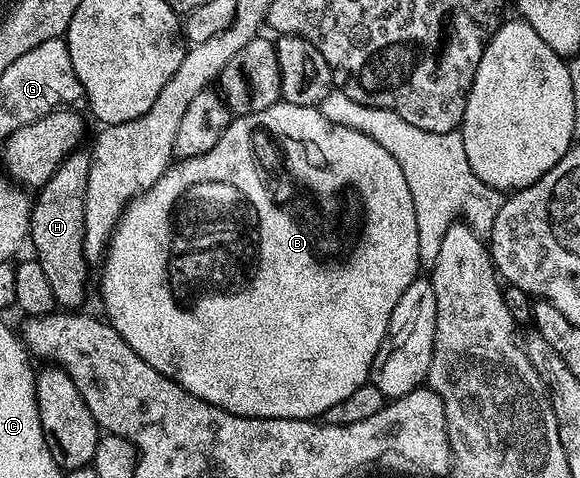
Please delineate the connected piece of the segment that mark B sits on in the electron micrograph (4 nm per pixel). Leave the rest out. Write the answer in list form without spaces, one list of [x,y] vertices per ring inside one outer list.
[[[282,100],[271,108],[263,108],[263,112],[258,114],[243,114],[234,117],[225,127],[215,148],[211,148],[211,152],[207,152],[203,156],[174,161],[156,184],[149,190],[143,191],[138,198],[129,201],[129,205],[121,213],[113,235],[109,237],[109,245],[106,246],[103,261],[100,263],[100,265],[102,264],[101,302],[105,305],[106,315],[104,314],[104,317],[109,325],[117,329],[119,336],[123,336],[123,340],[127,340],[127,344],[131,344],[133,351],[139,356],[143,356],[143,360],[147,360],[147,364],[151,364],[151,368],[155,368],[155,372],[163,372],[163,376],[167,376],[173,382],[178,382],[184,390],[191,392],[191,396],[199,396],[199,400],[207,400],[207,404],[221,406],[227,412],[237,414],[240,418],[317,420],[325,415],[327,408],[331,408],[331,404],[339,404],[339,400],[351,396],[351,392],[355,392],[355,388],[366,385],[370,381],[373,361],[383,344],[385,333],[389,331],[391,312],[395,312],[395,304],[399,304],[399,296],[403,296],[405,289],[419,277],[417,266],[419,267],[420,262],[417,229],[415,228],[415,206],[411,200],[411,190],[407,188],[407,178],[403,176],[403,168],[399,168],[399,160],[395,160],[395,156],[391,156],[391,152],[387,152],[387,148],[383,148],[378,142],[371,140],[371,136],[367,136],[355,128],[347,128],[343,124],[335,124],[331,120],[327,120],[327,116],[323,116],[318,107],[296,106]]]

